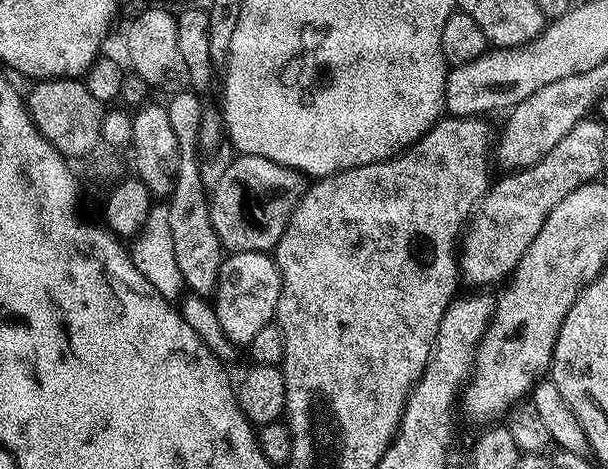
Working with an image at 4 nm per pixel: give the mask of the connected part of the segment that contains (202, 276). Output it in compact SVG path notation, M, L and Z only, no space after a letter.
M178 150L178 172L174 190L167 198L168 208L165 215L169 218L172 231L173 254L176 255L177 268L181 272L184 285L194 294L208 297L215 289L216 278L223 261L223 247L211 225L210 201L201 178L198 164L199 152Z

